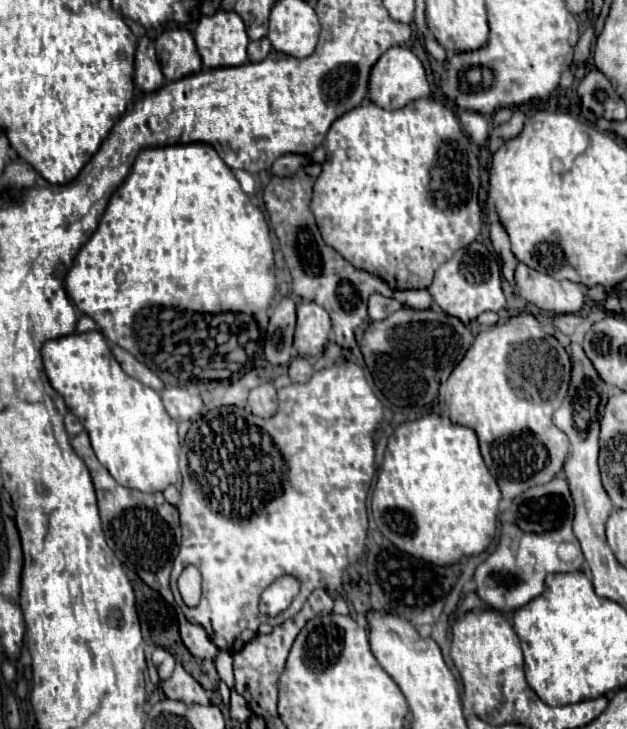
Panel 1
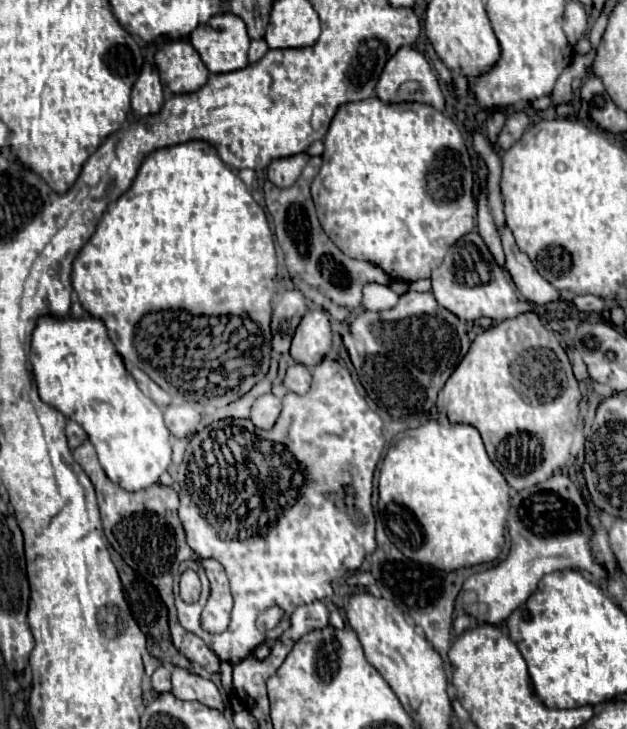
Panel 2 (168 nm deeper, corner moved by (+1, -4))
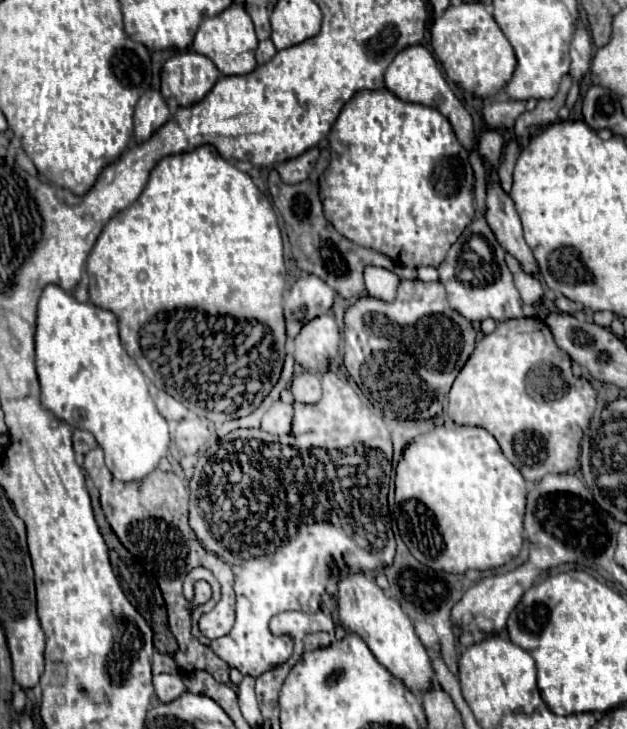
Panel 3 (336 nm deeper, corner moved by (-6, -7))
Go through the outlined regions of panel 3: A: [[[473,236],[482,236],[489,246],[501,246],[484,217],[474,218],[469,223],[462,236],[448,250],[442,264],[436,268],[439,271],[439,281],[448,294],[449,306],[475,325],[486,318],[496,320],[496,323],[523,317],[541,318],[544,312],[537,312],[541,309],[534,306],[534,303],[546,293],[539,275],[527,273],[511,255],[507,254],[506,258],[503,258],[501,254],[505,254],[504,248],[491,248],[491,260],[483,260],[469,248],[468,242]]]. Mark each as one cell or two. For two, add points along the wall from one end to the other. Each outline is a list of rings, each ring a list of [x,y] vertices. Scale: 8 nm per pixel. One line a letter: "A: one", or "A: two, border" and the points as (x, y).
A: two, border (506, 258), (506, 265), (513, 278), (520, 299), (524, 303), (533, 305)

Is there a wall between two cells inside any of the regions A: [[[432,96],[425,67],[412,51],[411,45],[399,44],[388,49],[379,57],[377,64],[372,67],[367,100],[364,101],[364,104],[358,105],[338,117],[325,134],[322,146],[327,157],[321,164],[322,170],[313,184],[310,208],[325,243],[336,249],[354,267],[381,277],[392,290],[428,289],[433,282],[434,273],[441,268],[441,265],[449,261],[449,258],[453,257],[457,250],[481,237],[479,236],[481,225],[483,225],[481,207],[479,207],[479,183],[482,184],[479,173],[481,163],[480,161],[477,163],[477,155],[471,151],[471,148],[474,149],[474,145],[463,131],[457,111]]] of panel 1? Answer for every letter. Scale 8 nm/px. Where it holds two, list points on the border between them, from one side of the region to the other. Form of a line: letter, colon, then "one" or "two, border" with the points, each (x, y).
A: two, border (431, 97), (414, 98), (401, 108), (392, 110), (367, 99)

